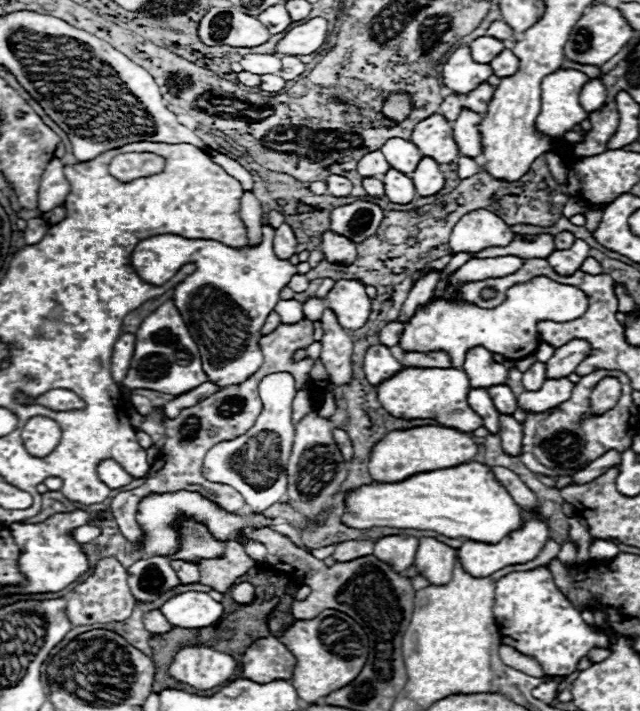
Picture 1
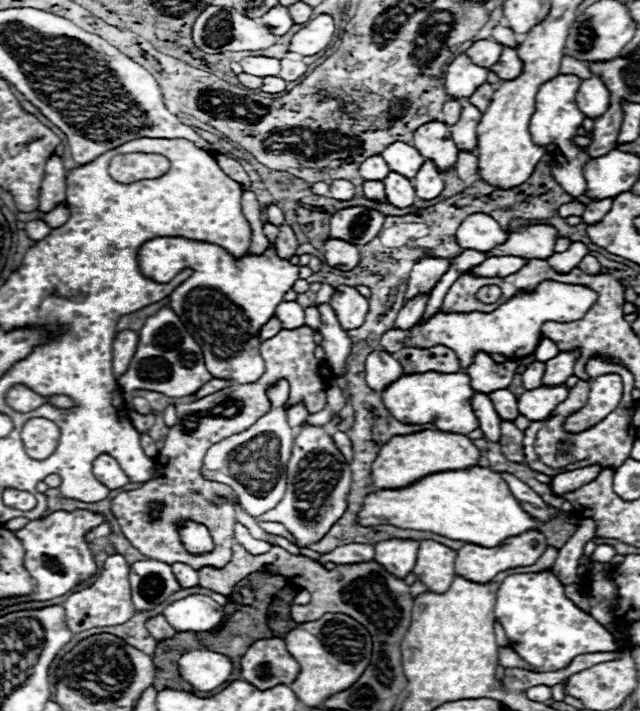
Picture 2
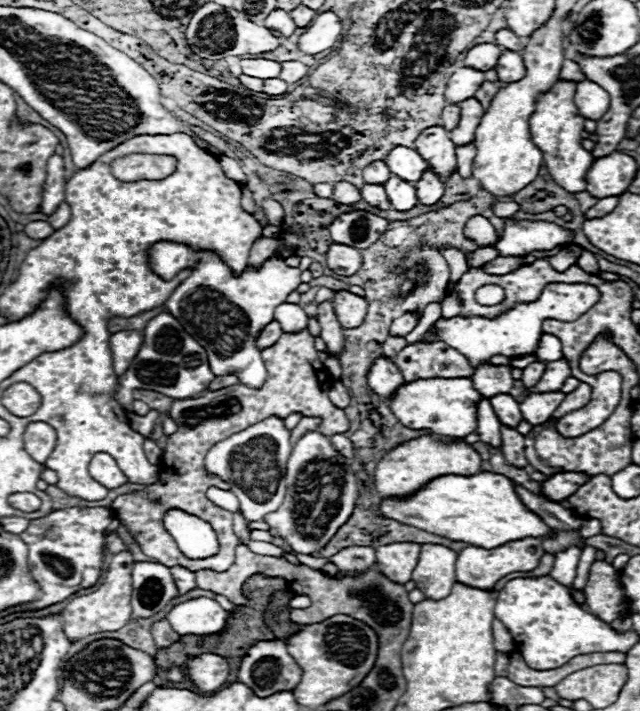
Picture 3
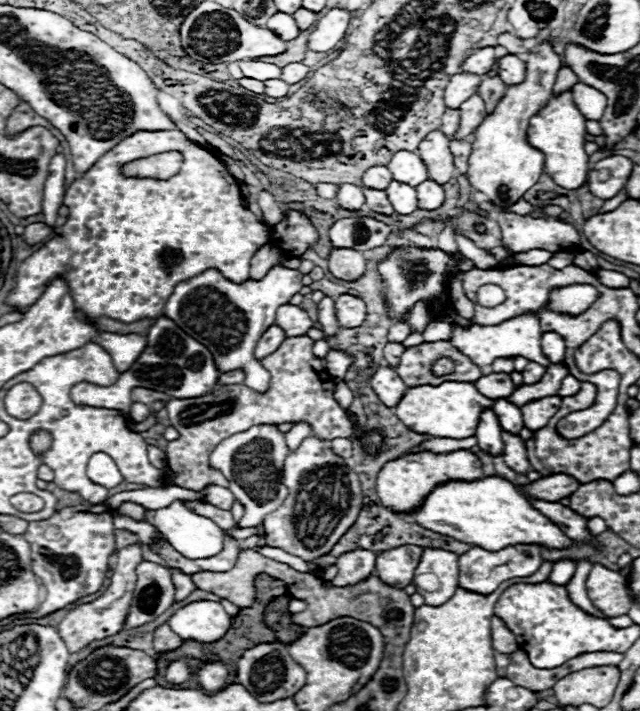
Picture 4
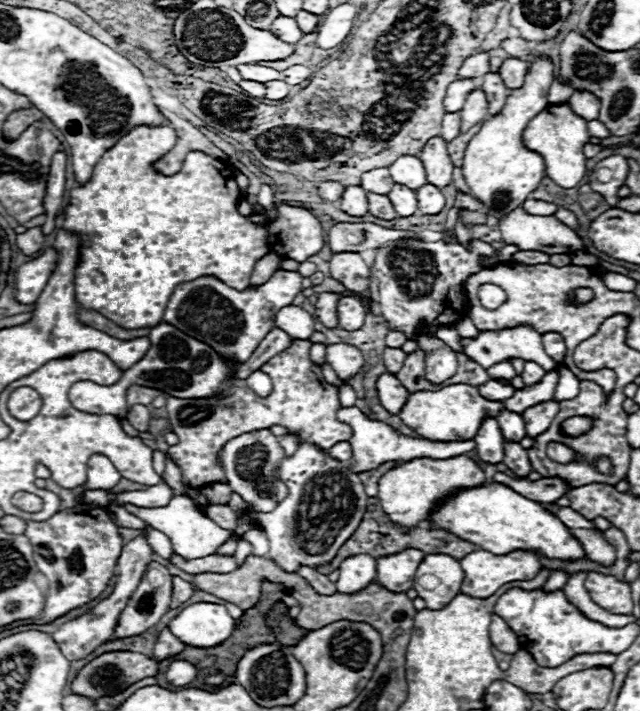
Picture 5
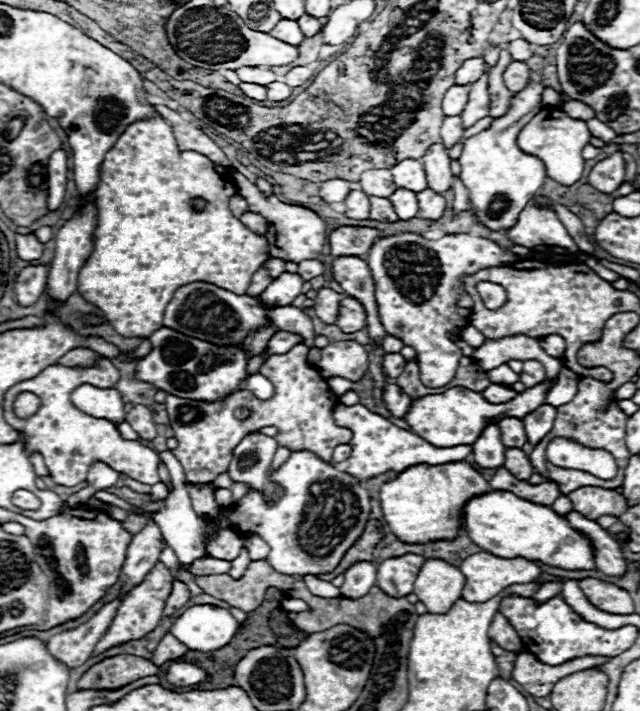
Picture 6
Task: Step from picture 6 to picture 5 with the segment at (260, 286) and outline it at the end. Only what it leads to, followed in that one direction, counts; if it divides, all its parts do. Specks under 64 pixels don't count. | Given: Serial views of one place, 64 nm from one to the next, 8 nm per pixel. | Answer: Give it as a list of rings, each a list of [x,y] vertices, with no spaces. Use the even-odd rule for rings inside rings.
[[[274,252],[266,254],[266,256],[264,256],[262,260],[258,260],[258,264],[254,266],[254,272],[252,272],[252,276],[250,276],[250,286],[254,286],[254,288],[262,286],[266,280],[270,280],[270,276],[274,274],[274,270],[276,270],[280,264],[282,264],[282,258],[280,258],[280,256],[276,256]]]

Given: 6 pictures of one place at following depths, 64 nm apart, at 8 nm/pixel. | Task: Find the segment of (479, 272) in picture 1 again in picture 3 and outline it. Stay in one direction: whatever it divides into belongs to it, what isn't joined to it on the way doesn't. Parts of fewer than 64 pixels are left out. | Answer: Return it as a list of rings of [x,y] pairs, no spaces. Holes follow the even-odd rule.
[[[498,256],[492,262],[488,262],[484,266],[484,270],[490,274],[506,274],[514,268],[520,268],[522,264],[524,264],[524,260],[520,256]]]

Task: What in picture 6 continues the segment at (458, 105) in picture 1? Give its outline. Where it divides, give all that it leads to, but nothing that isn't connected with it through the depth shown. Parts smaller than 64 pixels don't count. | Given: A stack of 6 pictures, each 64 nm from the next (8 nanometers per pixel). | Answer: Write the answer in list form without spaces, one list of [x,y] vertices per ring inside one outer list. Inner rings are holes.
[[[446,116],[444,122],[442,122],[442,128],[440,128],[442,144],[444,144],[446,148],[452,148],[454,144],[460,142],[462,134],[464,134],[464,128],[462,128],[460,116]]]

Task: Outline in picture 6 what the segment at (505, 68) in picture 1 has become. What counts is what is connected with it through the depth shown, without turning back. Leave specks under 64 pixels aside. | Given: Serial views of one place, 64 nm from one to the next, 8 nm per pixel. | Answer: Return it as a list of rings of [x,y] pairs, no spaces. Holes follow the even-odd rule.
[[[512,62],[504,72],[504,84],[506,88],[510,88],[512,94],[526,88],[530,78],[532,78],[532,70],[524,62]]]

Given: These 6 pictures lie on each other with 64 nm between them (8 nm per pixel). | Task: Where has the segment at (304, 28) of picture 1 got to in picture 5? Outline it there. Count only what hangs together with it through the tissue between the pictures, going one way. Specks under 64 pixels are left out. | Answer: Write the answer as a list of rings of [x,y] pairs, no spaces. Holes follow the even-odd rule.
[[[340,4],[324,14],[324,22],[318,26],[318,46],[320,48],[336,48],[340,46],[354,24],[354,18],[358,16],[360,8],[354,4]]]

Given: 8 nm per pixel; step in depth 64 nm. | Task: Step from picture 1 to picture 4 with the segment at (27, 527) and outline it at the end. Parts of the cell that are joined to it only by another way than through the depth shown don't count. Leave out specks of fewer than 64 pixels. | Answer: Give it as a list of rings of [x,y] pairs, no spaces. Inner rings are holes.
[[[98,504],[96,512],[82,512],[80,508],[72,506],[58,510],[48,520],[28,522],[24,538],[32,546],[34,574],[42,578],[46,586],[46,600],[36,610],[38,618],[98,592],[110,570],[108,560],[116,552],[112,514],[104,504]]]

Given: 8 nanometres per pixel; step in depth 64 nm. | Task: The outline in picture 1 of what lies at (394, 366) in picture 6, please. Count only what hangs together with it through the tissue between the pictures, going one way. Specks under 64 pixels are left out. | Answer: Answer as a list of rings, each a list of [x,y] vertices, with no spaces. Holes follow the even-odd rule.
[[[398,320],[386,324],[386,328],[382,328],[382,332],[380,332],[380,344],[386,344],[388,348],[398,346],[402,332],[404,332],[404,324],[400,324]]]

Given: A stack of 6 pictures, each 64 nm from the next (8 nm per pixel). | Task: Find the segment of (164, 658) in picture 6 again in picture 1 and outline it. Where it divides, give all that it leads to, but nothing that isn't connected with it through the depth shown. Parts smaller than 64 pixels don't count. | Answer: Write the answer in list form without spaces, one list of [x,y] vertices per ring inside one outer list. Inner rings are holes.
[[[154,610],[154,612],[148,612],[144,616],[144,626],[152,632],[152,634],[162,634],[162,632],[170,632],[170,624],[168,620],[164,620],[162,612],[160,610]]]

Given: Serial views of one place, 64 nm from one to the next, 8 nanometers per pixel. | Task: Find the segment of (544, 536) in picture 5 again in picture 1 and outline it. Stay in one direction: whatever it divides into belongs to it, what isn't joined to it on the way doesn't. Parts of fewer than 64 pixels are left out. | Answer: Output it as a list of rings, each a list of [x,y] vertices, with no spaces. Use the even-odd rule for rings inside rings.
[[[466,462],[458,468],[442,468],[410,476],[398,484],[370,484],[348,496],[344,522],[352,528],[414,528],[434,530],[446,538],[462,538],[498,544],[508,532],[522,528],[524,512],[496,480],[492,470],[480,462]]]

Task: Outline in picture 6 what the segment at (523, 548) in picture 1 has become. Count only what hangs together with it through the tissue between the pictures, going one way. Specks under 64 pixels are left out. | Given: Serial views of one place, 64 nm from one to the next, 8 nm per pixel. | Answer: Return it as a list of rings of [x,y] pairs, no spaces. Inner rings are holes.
[[[478,552],[462,564],[466,588],[462,598],[468,602],[486,602],[510,584],[530,584],[540,576],[540,568],[526,558],[498,558],[488,552]]]

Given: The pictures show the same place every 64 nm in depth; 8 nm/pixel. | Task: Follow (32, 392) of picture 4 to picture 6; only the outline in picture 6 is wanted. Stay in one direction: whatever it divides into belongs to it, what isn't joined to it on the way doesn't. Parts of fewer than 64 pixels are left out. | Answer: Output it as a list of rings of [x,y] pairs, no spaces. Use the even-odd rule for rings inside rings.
[[[22,392],[22,394],[18,396],[18,400],[14,402],[14,412],[16,412],[20,418],[28,418],[28,416],[32,416],[32,414],[38,410],[38,406],[40,406],[38,396],[34,396],[34,394],[30,394],[30,392]]]

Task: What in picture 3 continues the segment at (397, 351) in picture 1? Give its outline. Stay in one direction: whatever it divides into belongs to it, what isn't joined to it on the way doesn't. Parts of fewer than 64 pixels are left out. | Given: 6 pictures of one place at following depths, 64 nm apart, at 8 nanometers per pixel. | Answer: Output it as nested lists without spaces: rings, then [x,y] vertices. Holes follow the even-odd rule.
[[[418,342],[408,344],[396,358],[398,370],[404,380],[428,380],[438,376],[470,376],[474,374],[474,366],[454,348],[444,342]]]

